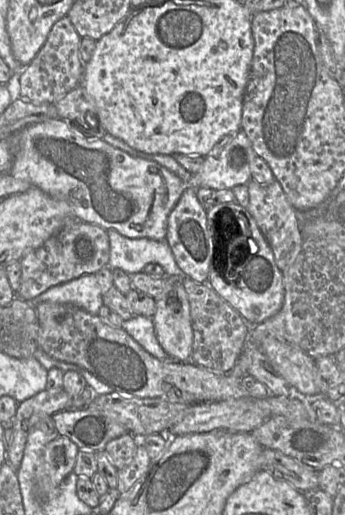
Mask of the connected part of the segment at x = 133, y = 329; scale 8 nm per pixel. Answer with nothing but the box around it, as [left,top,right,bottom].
[122,315,175,361]

